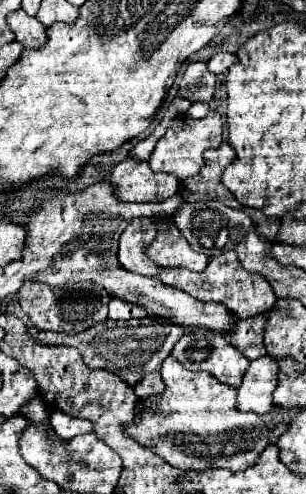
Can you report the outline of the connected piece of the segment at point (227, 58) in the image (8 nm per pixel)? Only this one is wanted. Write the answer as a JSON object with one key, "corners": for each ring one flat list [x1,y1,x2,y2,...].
{"corners":[[219,52,219,54,215,54,215,56,207,62,207,66,209,66,209,70,211,70,213,74,223,74,223,72,227,72,229,66,233,66,235,62,237,62,237,56,235,56,235,54]]}

